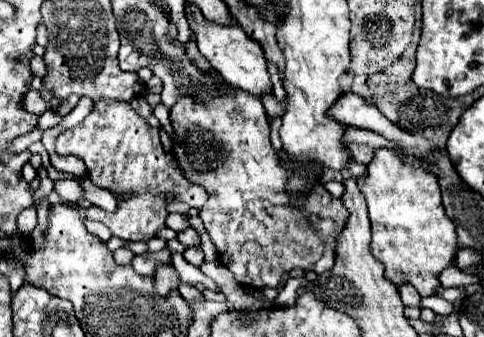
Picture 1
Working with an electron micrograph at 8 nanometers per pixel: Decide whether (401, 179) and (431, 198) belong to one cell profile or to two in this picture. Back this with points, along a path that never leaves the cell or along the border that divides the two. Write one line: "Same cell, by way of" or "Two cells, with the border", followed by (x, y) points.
Same cell, by way of (416, 193)

